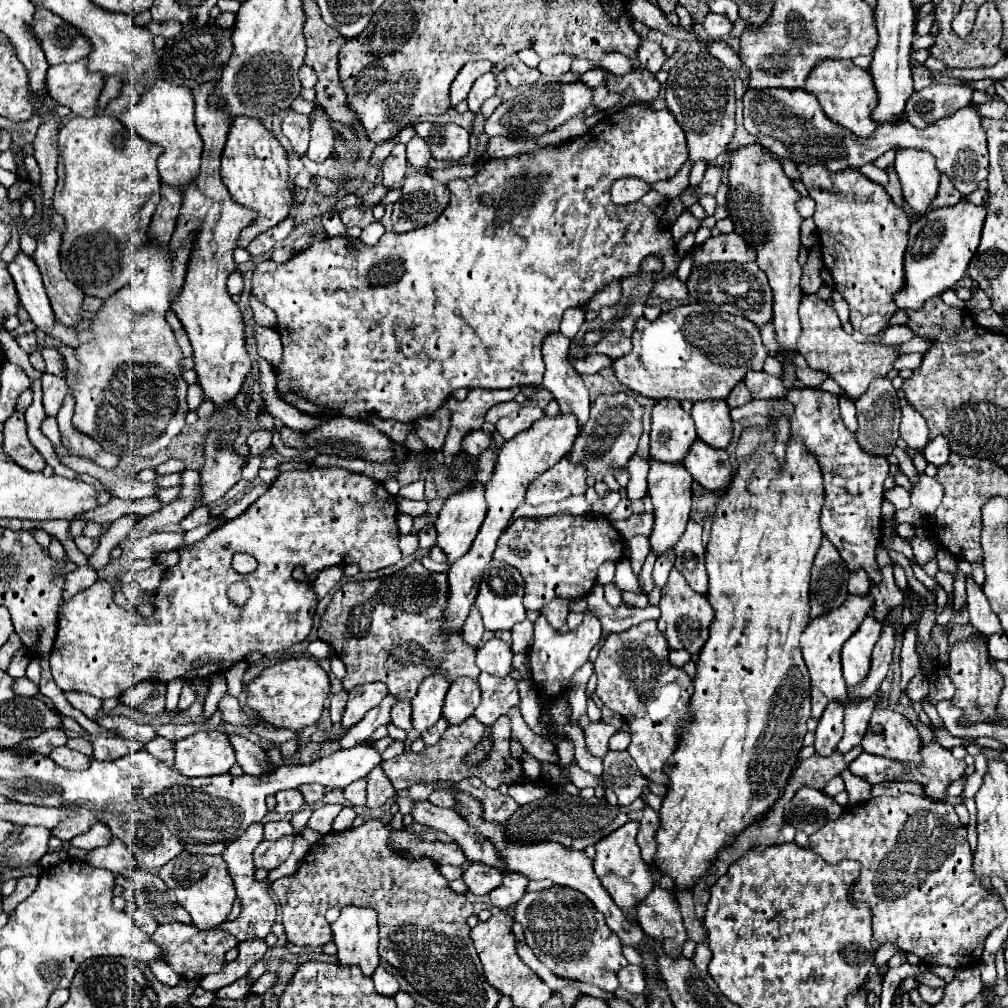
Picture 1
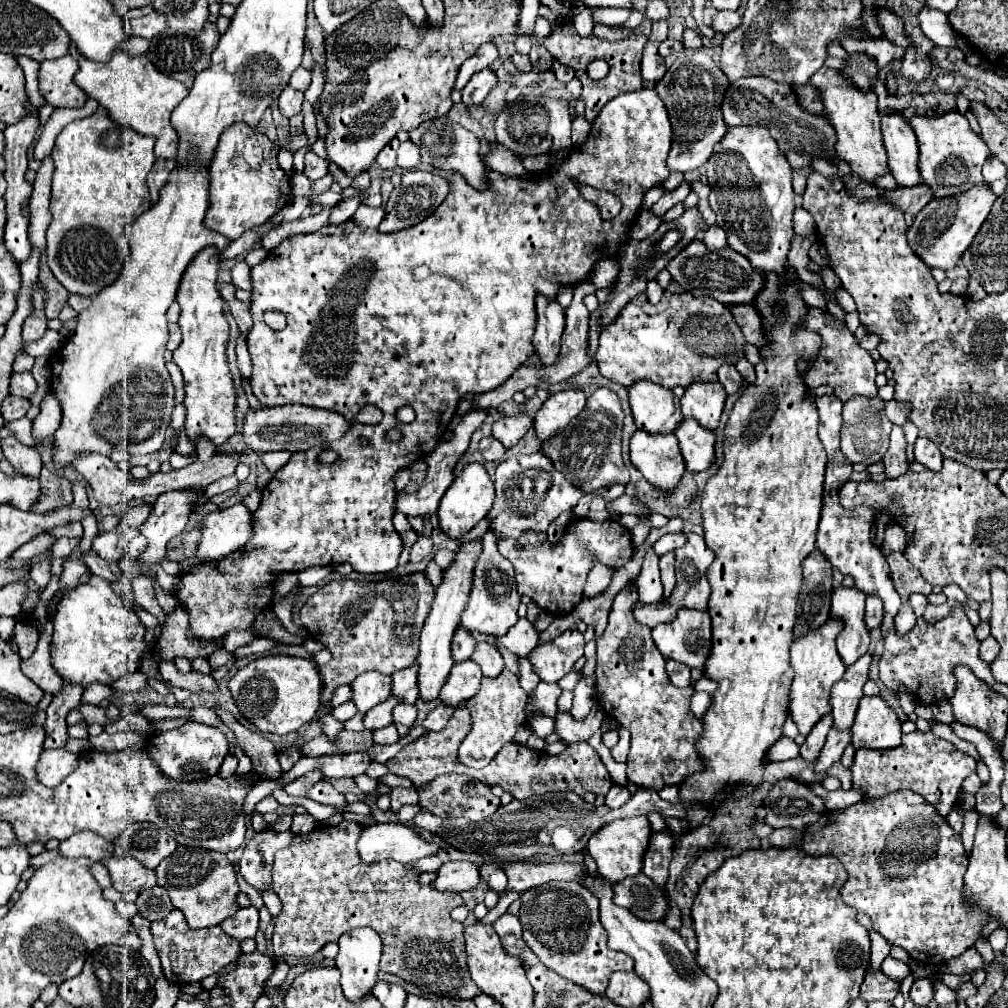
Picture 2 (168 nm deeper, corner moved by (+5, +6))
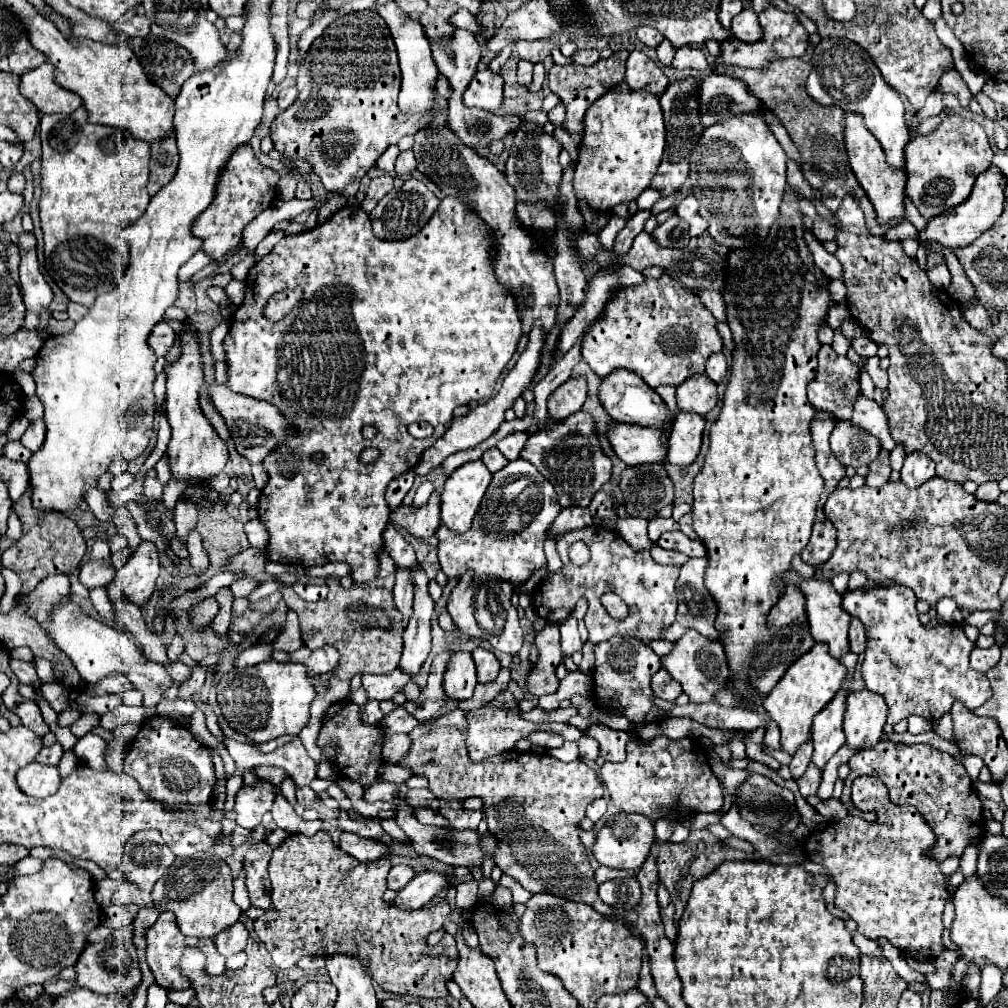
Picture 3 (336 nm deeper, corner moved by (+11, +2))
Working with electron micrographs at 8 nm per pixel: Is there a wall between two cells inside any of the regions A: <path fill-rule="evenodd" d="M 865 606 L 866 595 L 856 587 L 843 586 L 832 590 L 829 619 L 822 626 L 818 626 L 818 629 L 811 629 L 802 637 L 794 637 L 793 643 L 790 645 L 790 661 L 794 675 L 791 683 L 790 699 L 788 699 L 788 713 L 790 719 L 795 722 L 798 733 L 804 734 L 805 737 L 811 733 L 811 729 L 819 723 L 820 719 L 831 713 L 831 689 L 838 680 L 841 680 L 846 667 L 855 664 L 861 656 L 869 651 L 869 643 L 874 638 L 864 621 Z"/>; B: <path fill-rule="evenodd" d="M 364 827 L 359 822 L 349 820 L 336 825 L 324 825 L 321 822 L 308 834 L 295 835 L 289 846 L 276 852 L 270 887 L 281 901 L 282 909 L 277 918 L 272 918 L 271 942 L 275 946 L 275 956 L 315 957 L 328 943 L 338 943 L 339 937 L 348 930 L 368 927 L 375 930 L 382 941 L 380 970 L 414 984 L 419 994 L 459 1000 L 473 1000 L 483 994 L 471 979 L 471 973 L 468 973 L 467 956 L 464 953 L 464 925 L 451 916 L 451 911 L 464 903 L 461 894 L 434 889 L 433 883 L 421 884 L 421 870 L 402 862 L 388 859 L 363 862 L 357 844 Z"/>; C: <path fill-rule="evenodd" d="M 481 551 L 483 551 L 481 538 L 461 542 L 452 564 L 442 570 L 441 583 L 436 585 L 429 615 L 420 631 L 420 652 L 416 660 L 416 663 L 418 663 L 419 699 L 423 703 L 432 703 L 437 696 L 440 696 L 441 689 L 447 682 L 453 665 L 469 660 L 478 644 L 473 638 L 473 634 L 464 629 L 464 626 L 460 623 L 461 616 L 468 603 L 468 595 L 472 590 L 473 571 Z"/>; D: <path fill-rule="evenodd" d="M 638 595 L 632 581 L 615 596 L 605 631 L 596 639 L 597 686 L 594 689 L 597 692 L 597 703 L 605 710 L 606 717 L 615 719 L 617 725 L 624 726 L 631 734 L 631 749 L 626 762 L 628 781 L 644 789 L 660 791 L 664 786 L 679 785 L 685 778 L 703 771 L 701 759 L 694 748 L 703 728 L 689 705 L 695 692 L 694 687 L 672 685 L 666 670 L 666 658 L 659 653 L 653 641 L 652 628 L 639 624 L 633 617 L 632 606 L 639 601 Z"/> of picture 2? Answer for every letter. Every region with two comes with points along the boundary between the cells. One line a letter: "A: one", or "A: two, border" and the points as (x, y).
A: two, border (830, 617), (836, 617), (843, 623), (842, 630), (836, 636), (835, 647), (846, 666)
B: one
C: two, border (459, 624), (452, 635), (450, 643), (451, 658), (455, 663)
D: one

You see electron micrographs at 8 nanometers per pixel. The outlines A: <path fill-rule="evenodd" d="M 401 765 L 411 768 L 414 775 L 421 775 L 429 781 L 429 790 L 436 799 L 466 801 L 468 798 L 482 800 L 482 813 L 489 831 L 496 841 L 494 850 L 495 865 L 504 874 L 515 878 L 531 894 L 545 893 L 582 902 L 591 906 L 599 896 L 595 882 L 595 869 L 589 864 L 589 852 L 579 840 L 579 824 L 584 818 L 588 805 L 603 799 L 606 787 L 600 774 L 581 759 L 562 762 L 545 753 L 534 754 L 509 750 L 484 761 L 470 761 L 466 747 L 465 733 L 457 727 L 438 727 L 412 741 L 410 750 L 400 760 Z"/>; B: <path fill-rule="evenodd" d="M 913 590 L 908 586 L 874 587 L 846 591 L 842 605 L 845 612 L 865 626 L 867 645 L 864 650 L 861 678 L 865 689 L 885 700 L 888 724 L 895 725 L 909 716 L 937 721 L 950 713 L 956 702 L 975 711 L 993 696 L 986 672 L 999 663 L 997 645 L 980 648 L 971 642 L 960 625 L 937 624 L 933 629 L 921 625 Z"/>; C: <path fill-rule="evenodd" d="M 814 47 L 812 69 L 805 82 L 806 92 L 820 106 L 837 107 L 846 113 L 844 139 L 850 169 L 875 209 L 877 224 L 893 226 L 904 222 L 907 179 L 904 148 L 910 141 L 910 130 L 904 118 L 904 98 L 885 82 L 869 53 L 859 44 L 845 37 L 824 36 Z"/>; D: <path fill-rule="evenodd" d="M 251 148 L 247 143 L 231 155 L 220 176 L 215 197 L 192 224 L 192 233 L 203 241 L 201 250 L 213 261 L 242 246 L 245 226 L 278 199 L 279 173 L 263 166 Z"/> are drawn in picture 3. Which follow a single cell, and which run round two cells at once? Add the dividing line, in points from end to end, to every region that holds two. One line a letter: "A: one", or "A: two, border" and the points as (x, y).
A: one
B: two, border (975, 644), (969, 652), (969, 664), (974, 669), (985, 673)
C: two, border (846, 113), (857, 113), (866, 129), (880, 144), (885, 160), (889, 164), (903, 167)
D: one

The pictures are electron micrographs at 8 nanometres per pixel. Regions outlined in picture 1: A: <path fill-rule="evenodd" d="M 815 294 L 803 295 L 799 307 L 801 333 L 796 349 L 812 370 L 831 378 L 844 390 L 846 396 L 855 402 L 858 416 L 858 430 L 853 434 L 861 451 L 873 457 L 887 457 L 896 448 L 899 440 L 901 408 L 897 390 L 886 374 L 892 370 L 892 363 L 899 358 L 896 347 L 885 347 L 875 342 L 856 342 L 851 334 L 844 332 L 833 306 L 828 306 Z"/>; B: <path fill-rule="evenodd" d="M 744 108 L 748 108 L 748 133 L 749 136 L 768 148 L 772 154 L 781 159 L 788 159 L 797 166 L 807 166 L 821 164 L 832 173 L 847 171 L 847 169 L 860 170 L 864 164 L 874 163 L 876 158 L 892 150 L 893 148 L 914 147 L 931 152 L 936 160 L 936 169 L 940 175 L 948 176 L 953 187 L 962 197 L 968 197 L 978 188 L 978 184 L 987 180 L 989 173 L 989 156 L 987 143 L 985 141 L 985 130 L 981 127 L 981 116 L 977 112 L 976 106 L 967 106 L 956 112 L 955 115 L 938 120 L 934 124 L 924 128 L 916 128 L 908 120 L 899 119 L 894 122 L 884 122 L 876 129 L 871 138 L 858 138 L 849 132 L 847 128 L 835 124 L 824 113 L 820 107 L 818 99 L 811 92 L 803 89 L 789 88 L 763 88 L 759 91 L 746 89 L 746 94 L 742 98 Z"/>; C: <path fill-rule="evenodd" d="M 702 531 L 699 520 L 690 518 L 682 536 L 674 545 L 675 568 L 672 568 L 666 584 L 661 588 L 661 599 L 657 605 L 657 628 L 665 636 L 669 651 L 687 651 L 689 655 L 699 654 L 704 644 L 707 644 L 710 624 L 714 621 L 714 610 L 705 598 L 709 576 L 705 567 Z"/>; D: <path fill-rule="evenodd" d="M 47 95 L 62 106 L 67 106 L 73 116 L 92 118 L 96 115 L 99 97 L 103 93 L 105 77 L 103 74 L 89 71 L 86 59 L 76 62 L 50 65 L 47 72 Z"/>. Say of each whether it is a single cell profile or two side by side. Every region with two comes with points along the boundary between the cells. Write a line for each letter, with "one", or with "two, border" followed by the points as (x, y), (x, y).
A: two, border (885, 377), (881, 376), (874, 379), (855, 401)
B: one
C: two, border (675, 567), (694, 591), (704, 595)
D: one

